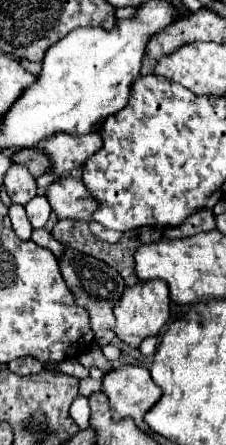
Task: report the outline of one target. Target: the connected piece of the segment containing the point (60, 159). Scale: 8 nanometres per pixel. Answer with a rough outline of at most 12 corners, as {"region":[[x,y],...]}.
{"region":[[57,134],[45,144],[49,174],[77,170],[101,148],[99,134]]}

